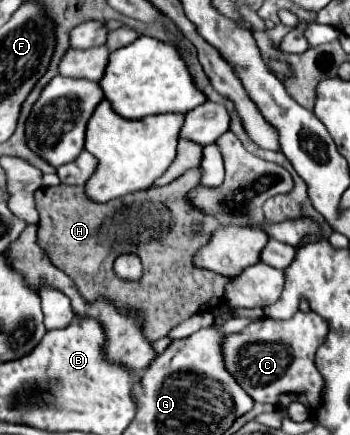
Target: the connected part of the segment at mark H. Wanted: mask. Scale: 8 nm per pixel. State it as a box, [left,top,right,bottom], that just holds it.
[35,169,227,341]

